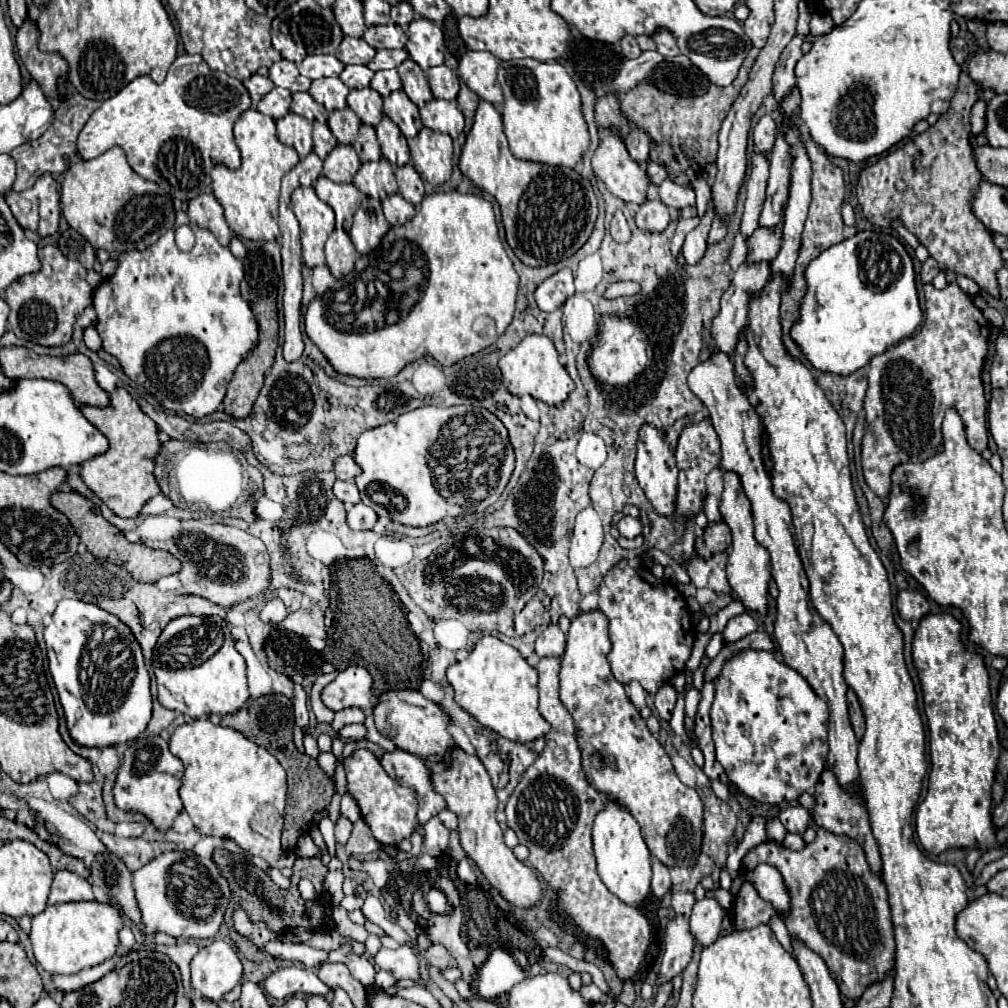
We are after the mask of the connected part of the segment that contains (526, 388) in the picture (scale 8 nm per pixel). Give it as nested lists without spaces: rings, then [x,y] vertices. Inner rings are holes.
[[[540,334],[526,336],[516,348],[512,348],[506,356],[502,356],[498,364],[504,376],[506,388],[516,396],[530,394],[532,398],[542,400],[548,406],[556,406],[564,402],[574,390],[574,382],[566,372],[566,368],[558,362],[558,352],[548,336],[540,336]]]

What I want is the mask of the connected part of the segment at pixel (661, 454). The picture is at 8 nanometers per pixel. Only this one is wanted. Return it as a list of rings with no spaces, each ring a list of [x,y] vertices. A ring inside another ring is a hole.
[[[644,424],[640,428],[636,448],[638,448],[638,454],[636,454],[634,472],[636,472],[636,478],[642,486],[642,490],[646,492],[648,500],[652,502],[652,506],[656,508],[658,514],[672,516],[674,514],[674,500],[676,500],[676,482],[678,482],[678,468],[676,468],[676,458],[674,458],[672,448],[668,446],[664,434],[650,424]]]

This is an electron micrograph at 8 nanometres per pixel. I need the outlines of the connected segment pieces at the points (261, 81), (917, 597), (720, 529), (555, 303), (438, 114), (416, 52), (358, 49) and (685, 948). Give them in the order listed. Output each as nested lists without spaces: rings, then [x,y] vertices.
[[[252,74],[250,78],[246,78],[244,86],[248,88],[248,92],[252,96],[252,102],[258,102],[264,94],[268,94],[274,88],[272,80],[266,78],[266,76],[260,76],[260,74]]]
[[[902,590],[896,598],[898,612],[904,620],[922,620],[930,612],[930,604],[918,590]]]
[[[724,522],[710,524],[703,529],[703,533],[695,539],[695,552],[698,556],[708,559],[711,556],[724,552],[732,544],[730,528]]]
[[[564,268],[560,272],[556,272],[554,276],[550,276],[548,280],[544,280],[536,288],[534,298],[536,298],[536,304],[542,312],[554,312],[572,294],[574,294],[574,276],[572,276],[572,270]]]
[[[430,100],[422,110],[422,124],[442,134],[450,134],[454,140],[464,130],[464,116],[456,100]]]
[[[426,18],[412,20],[406,30],[408,44],[406,50],[410,58],[422,68],[428,70],[432,66],[440,66],[444,62],[444,32]]]
[[[344,36],[342,44],[336,48],[334,54],[344,64],[368,64],[374,58],[376,50],[370,44],[366,44],[364,38]]]
[[[676,916],[674,920],[670,920],[666,928],[666,950],[656,978],[656,986],[672,982],[674,976],[682,974],[682,970],[690,962],[692,946],[694,946],[694,936],[688,930],[688,918]]]

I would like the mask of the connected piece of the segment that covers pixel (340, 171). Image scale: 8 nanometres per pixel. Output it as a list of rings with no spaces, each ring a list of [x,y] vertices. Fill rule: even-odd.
[[[338,144],[324,160],[324,176],[334,182],[352,182],[356,170],[360,168],[360,158],[352,146]]]

